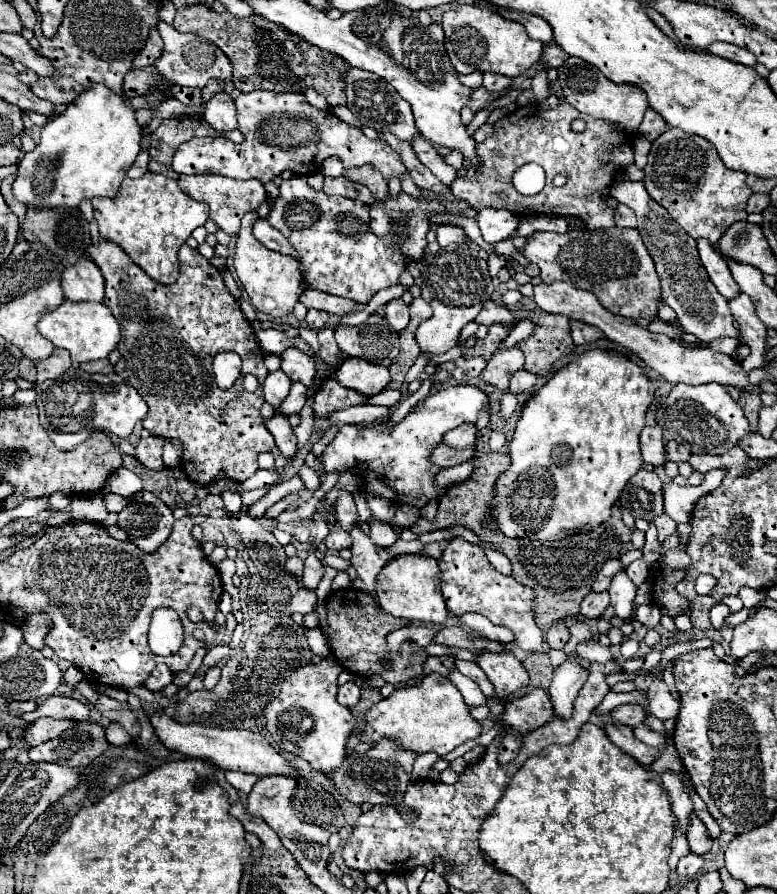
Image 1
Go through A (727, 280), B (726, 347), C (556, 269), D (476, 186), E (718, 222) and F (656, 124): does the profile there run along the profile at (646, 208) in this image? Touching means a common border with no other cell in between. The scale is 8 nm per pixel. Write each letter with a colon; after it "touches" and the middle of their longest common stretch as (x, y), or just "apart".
A: touches (708, 274)
B: touches (723, 337)
C: touches (654, 263)
D: touches (610, 186)
E: touches (667, 212)
F: apart

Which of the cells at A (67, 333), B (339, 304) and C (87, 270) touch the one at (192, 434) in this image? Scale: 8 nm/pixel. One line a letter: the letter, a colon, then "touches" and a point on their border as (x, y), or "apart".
A: touches (116, 321)
B: apart
C: touches (100, 273)

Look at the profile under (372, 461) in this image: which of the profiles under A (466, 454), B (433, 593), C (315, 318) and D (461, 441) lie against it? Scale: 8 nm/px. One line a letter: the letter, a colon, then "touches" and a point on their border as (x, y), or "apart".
A: touches (433, 460)
B: apart
C: apart
D: touches (454, 428)

